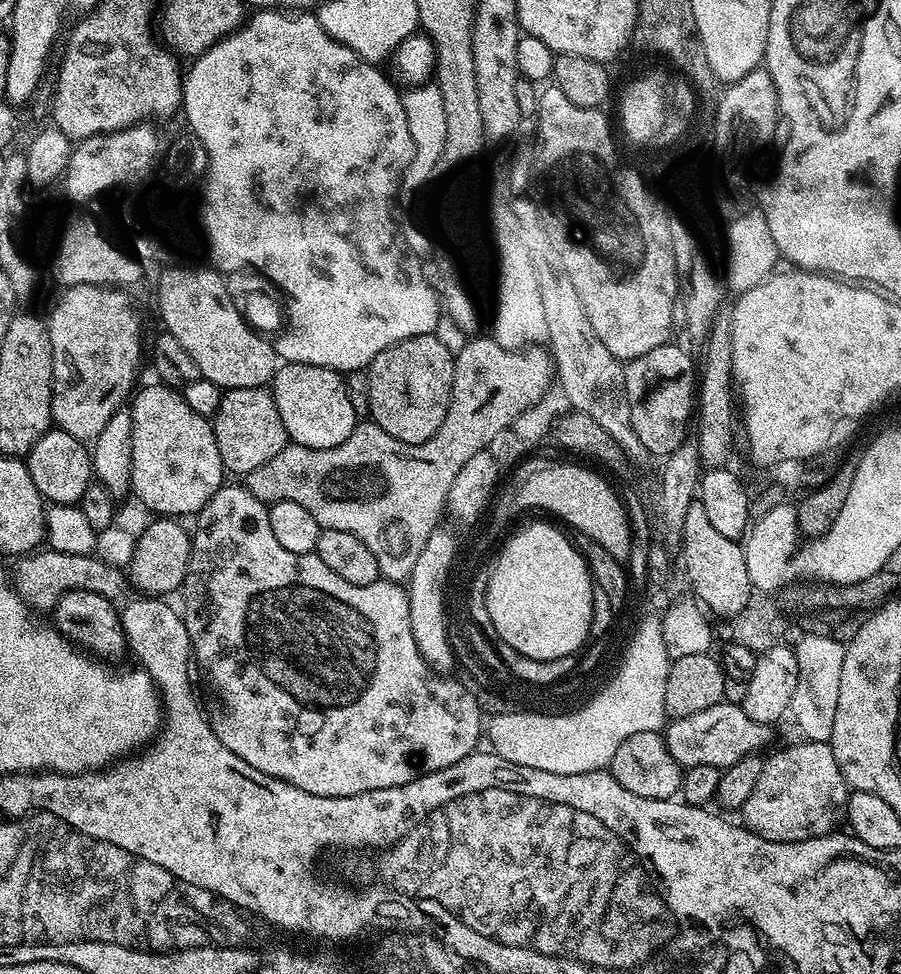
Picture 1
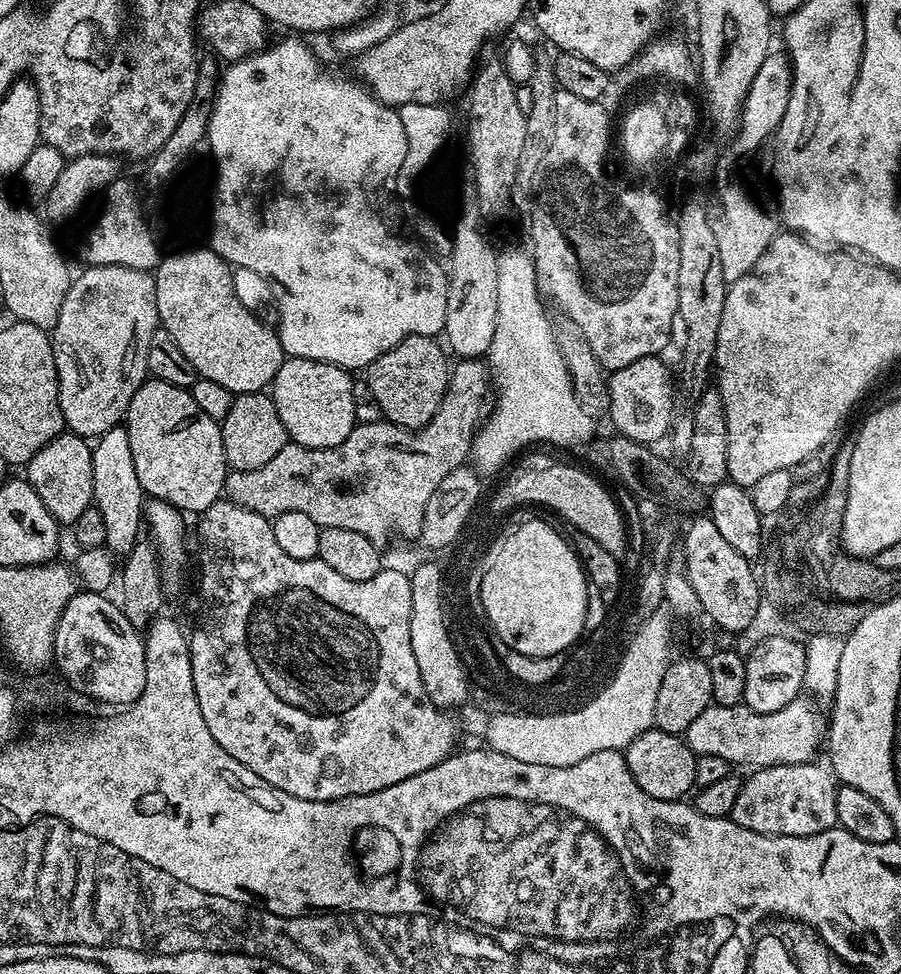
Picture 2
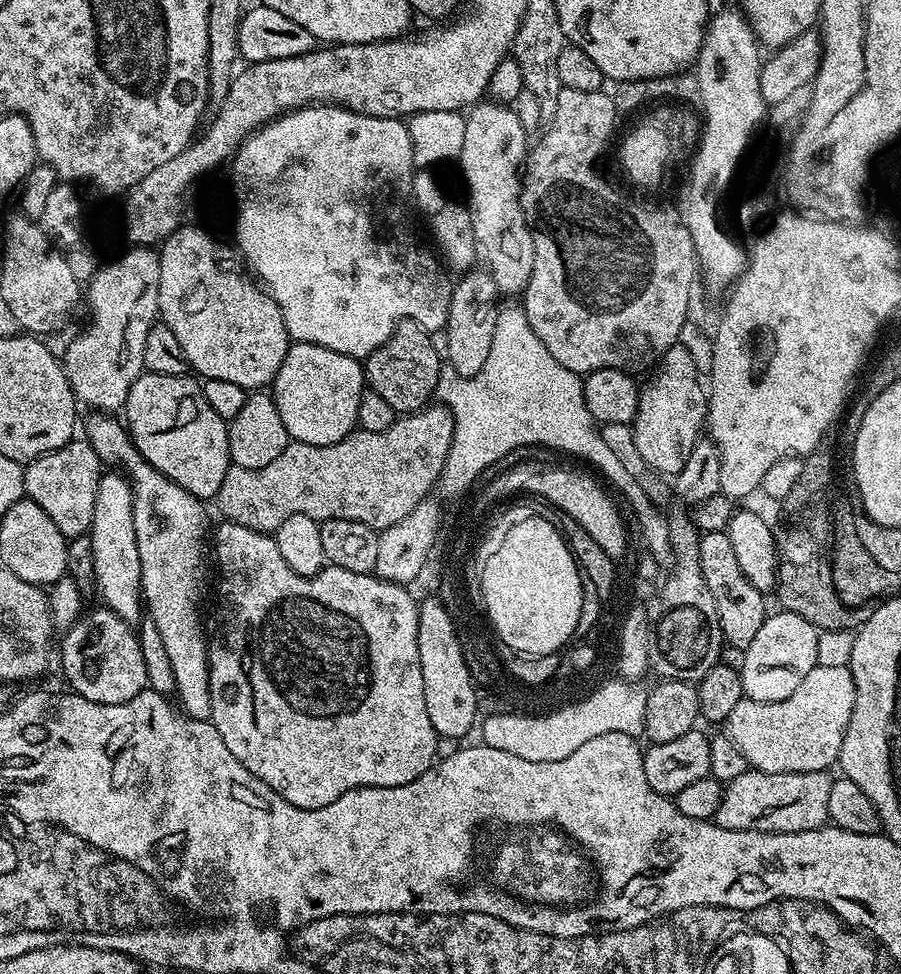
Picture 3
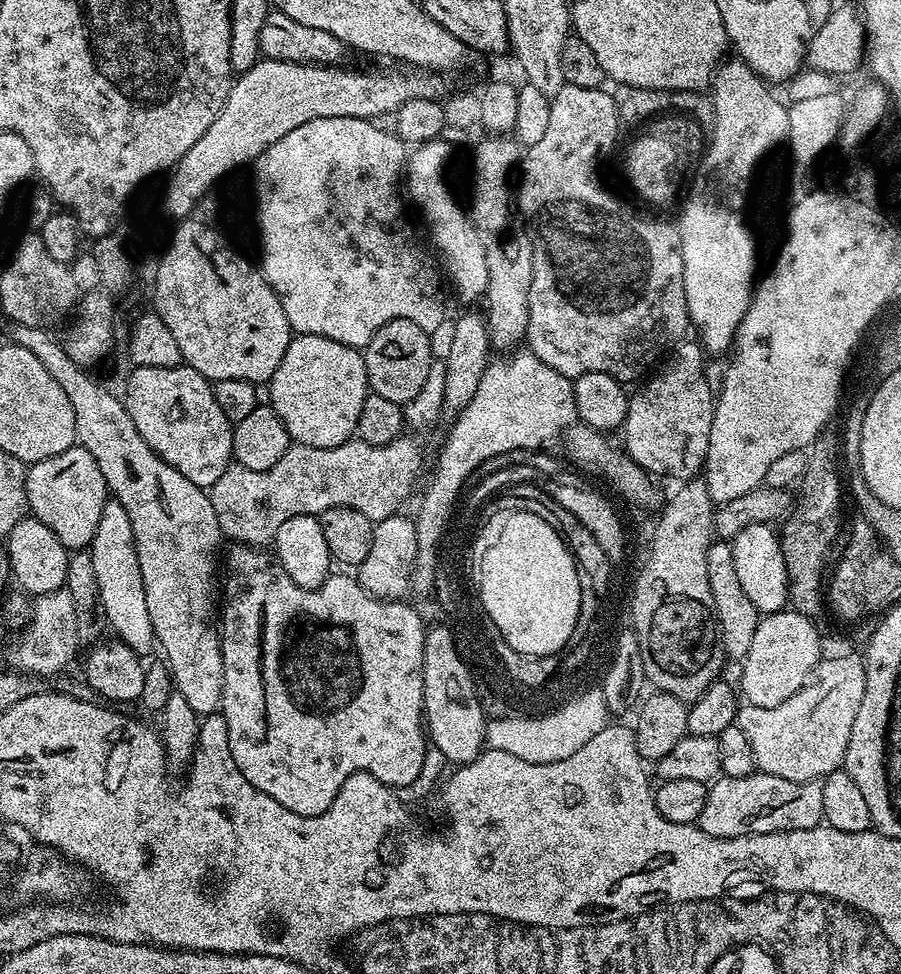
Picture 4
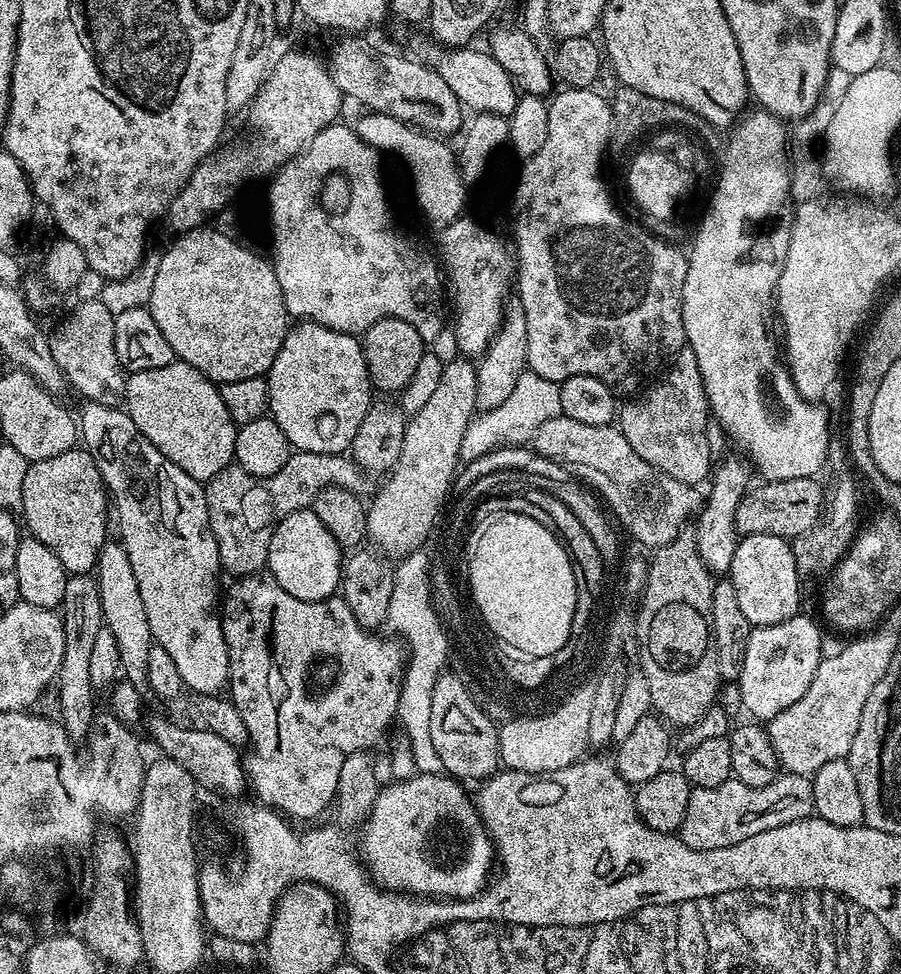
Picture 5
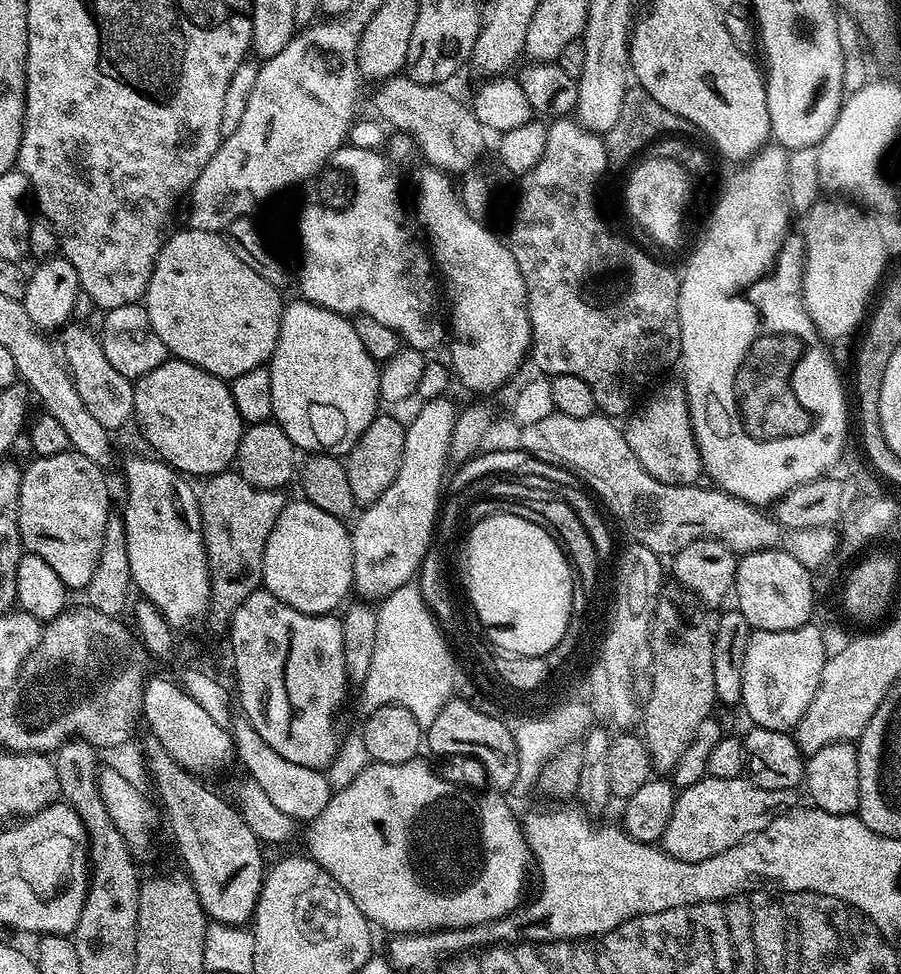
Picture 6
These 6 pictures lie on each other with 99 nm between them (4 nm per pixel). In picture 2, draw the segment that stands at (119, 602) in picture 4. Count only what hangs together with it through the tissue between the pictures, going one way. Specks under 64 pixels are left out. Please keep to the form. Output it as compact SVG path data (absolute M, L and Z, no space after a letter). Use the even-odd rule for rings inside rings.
M117 426L102 434L92 444L92 465L94 466L94 506L102 514L102 523L106 525L106 547L113 554L126 554L141 539L142 521L146 493L138 482L138 474L134 470L134 454L130 450L130 434L127 427Z

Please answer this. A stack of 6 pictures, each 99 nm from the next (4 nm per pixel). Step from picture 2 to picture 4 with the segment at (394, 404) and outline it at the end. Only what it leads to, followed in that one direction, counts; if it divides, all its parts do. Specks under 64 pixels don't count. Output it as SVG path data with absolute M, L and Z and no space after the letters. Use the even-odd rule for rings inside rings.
M409 320L386 322L386 326L377 330L362 350L370 391L382 394L382 398L390 398L390 402L401 406L416 400L434 359L432 339L429 333L422 330L422 326Z

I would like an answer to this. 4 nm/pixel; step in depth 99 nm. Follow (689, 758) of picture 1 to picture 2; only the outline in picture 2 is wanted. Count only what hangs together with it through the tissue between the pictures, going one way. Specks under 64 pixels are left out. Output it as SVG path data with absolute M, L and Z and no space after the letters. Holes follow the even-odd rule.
M797 698L782 710L755 712L743 703L734 706L713 704L702 710L694 722L690 722L686 739L697 756L718 754L726 758L729 765L749 764L749 769L769 768L779 764L807 764L817 759L826 740L829 721L816 709L817 701Z

